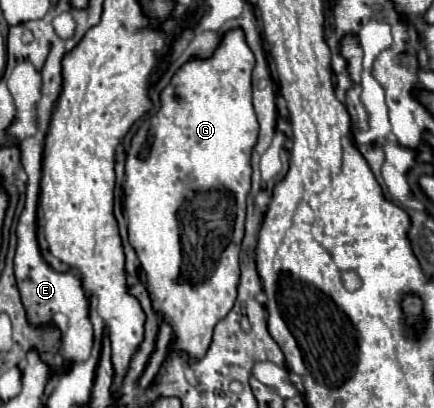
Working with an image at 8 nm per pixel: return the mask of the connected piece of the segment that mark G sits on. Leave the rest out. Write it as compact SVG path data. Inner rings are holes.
M231 30L227 32L217 50L215 56L211 60L191 60L187 62L169 82L169 88L161 92L159 100L161 100L161 108L153 114L147 116L139 130L135 132L133 140L131 140L131 148L127 152L127 162L125 162L125 214L127 214L127 228L129 228L129 244L135 248L141 266L147 274L147 288L151 290L151 294L155 294L155 306L159 306L159 314L169 316L171 318L171 328L173 328L173 336L175 336L175 348L177 350L185 350L193 360L201 358L211 344L211 336L213 336L213 328L219 320L223 320L229 310L233 308L235 300L237 300L237 284L239 284L239 252L241 252L241 240L243 240L243 232L245 232L245 198L251 190L251 152L253 146L257 142L259 136L259 124L255 118L255 110L251 104L251 72L255 66L255 56L251 52L251 48L245 42L245 34L243 30ZM185 176L193 176L195 182L193 184L185 184Z

